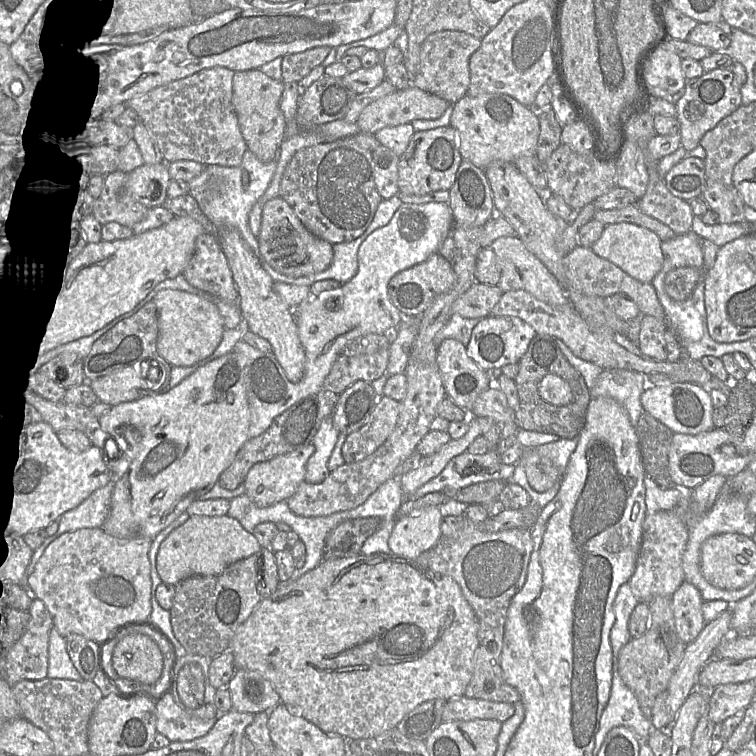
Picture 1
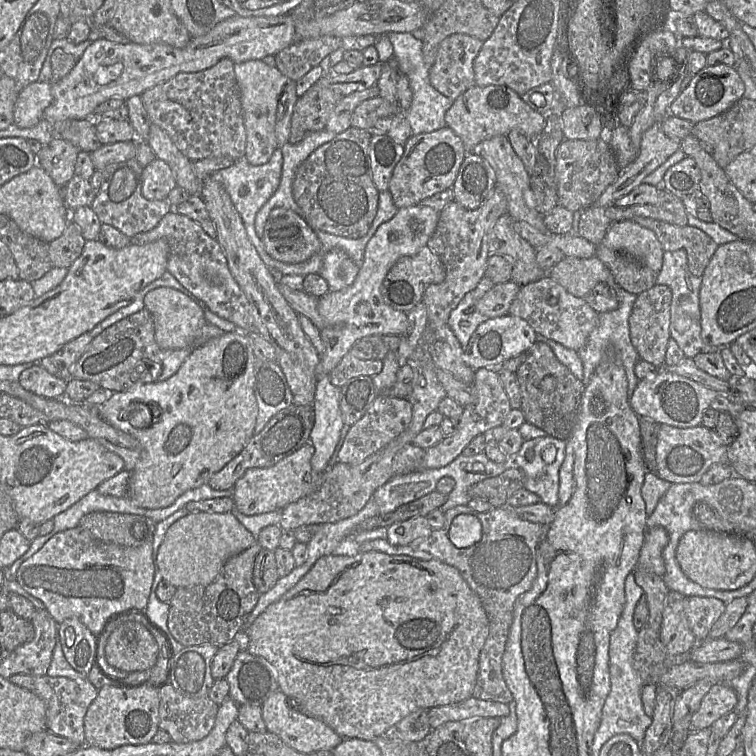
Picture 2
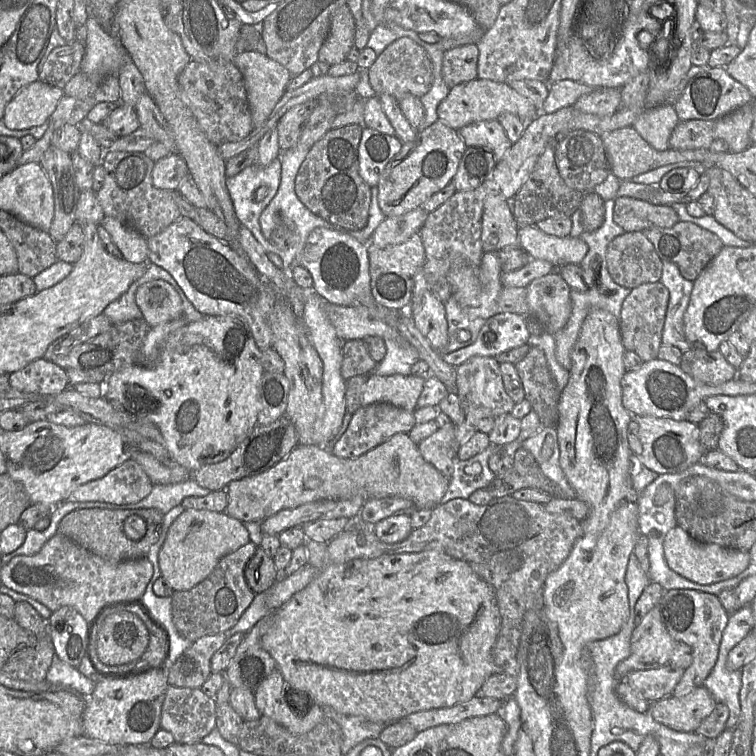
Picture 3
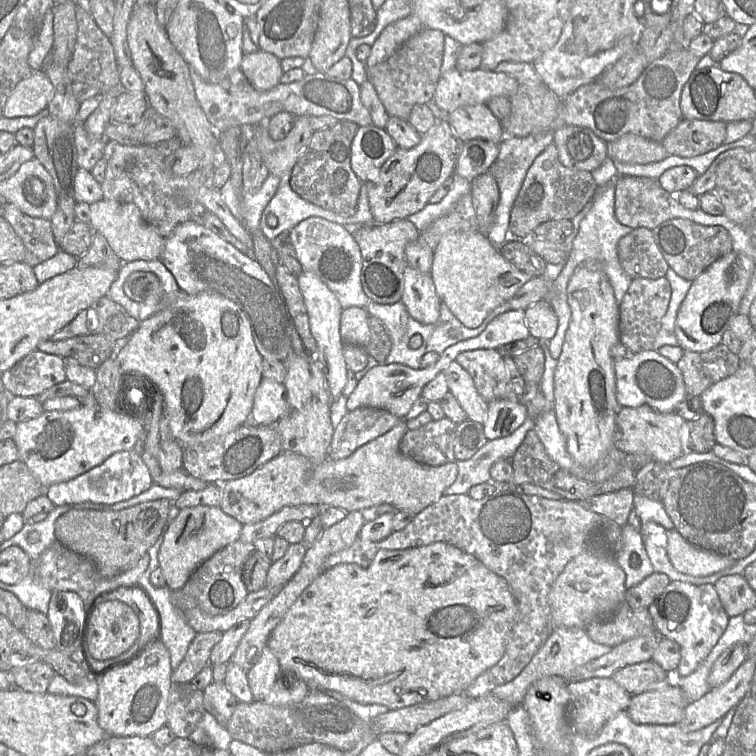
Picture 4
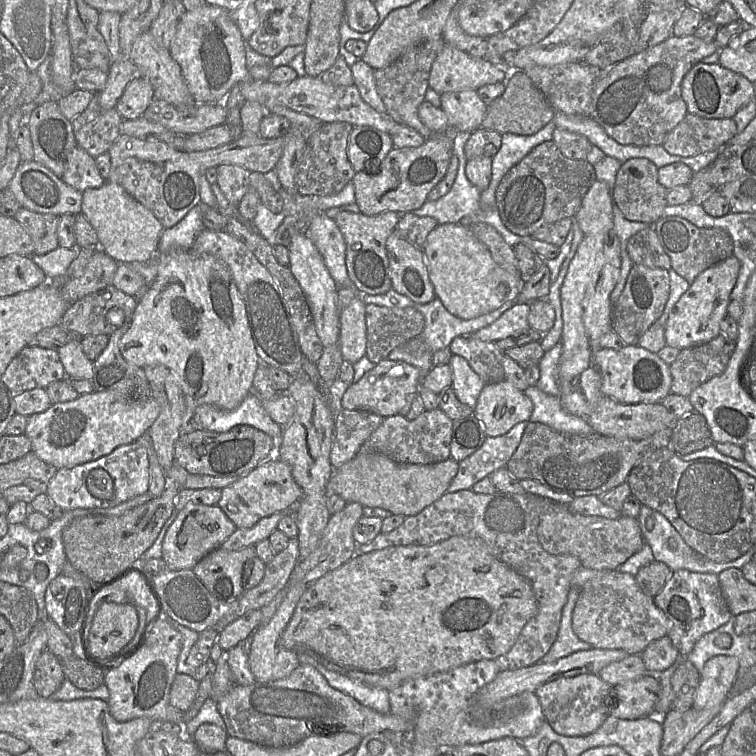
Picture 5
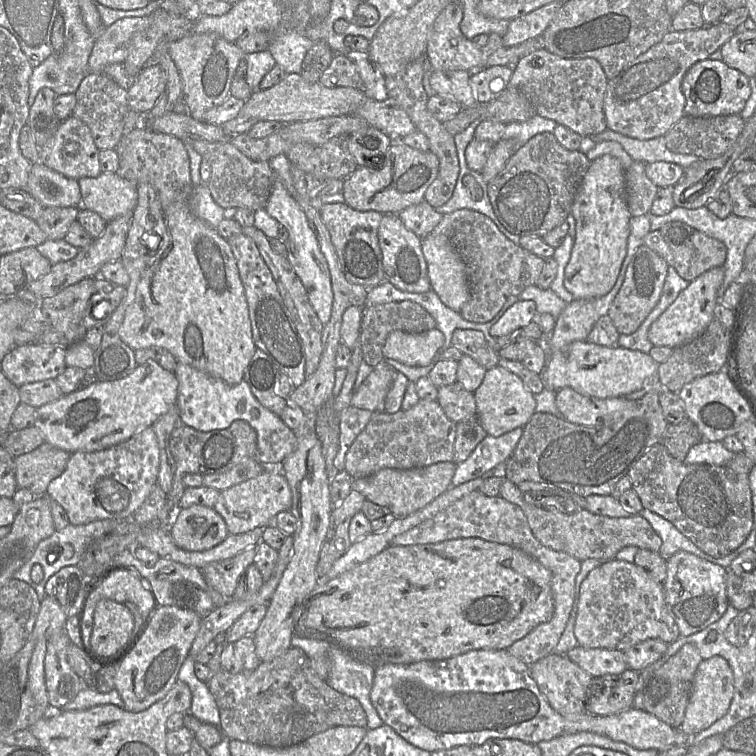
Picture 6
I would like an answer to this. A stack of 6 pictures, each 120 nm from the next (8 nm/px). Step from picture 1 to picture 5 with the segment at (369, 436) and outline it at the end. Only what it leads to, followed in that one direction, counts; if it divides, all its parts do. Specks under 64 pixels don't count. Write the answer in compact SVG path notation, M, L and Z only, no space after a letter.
M342 409L335 415L334 438L330 453L333 469L352 459L383 419L380 415L362 410Z

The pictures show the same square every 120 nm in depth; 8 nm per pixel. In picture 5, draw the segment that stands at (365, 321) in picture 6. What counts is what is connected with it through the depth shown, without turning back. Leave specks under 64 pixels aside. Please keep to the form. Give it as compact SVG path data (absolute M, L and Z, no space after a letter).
M365 306L366 352L374 364L384 360L398 346L418 337L424 327L423 315L412 307Z

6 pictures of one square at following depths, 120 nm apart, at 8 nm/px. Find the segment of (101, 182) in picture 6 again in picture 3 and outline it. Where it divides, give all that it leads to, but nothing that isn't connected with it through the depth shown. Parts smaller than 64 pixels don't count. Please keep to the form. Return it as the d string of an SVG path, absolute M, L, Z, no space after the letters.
M105 216L100 226L111 235L125 260L132 263L149 263L147 238L113 217Z

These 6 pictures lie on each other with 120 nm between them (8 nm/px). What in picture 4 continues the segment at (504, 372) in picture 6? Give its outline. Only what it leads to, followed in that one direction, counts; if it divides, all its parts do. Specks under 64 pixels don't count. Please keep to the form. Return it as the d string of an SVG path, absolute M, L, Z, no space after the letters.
M495 400L488 403L487 417L483 423L487 440L512 434L528 417L526 405L519 400Z

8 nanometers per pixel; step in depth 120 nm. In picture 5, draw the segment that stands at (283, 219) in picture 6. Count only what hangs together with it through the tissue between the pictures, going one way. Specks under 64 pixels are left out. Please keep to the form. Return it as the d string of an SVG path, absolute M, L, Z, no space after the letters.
M295 234L288 250L290 258L289 268L304 293L321 344L324 348L333 346L339 342L338 287L331 277L321 254L305 234Z

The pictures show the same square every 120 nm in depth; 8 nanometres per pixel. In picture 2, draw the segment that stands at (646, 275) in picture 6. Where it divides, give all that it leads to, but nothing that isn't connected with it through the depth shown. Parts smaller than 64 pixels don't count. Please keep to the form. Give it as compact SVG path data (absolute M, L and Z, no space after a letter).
M655 284L636 296L629 316L630 339L640 359L656 367L664 366L665 353L670 338L670 304L672 293L668 286Z

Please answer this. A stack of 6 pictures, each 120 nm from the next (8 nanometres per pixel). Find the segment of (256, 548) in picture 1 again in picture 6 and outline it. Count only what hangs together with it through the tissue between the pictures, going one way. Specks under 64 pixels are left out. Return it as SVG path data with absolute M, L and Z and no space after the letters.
M213 507L177 508L174 517L171 534L175 544L183 550L209 550L229 535L224 519Z

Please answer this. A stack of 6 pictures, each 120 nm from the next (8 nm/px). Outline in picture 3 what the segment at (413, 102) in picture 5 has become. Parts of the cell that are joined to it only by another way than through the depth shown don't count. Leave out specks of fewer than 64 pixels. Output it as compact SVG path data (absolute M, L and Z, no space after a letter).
M409 37L397 38L388 45L377 55L367 73L375 95L389 94L397 100L406 93L420 98L429 91L433 82L432 64L426 51Z

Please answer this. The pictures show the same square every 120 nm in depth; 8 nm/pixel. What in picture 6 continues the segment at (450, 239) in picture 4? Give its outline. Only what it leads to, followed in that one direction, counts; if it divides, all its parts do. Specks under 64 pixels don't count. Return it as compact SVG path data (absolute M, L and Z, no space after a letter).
M443 234L426 236L421 241L421 248L431 290L444 305L459 313L471 293L463 259Z

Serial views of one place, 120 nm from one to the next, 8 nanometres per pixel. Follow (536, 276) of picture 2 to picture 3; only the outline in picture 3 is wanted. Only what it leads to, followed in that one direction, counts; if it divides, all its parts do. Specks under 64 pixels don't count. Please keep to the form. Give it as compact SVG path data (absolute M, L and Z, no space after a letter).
M488 196L482 214L481 244L484 253L519 246L518 230L507 201L502 196Z

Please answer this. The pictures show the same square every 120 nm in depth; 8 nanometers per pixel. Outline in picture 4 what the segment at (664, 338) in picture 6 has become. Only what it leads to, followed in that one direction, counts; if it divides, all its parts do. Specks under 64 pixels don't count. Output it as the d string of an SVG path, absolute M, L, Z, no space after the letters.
M729 252L709 265L691 284L675 320L675 335L684 351L704 352L719 343L738 313L742 297L755 269L752 258L742 253Z

